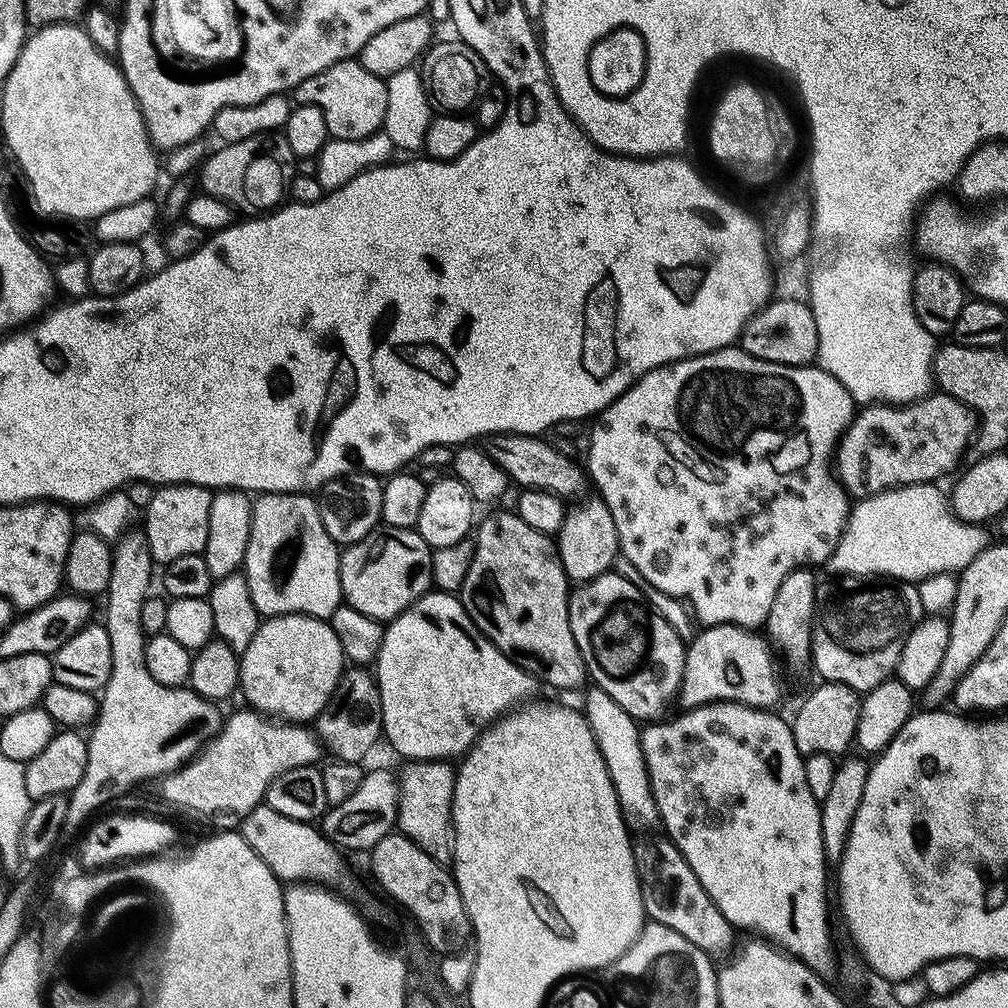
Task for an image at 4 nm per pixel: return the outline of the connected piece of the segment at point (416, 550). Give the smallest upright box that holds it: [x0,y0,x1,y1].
[340,526,433,620]

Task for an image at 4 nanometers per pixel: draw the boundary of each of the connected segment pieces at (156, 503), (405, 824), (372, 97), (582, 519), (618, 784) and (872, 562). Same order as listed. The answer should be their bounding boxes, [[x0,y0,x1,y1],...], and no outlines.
[[142,484,213,566],[396,760,456,862],[294,58,387,140],[554,494,620,585],[582,686,660,833],[827,483,990,582]]

